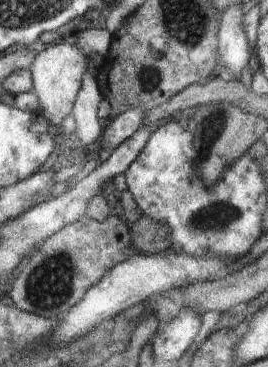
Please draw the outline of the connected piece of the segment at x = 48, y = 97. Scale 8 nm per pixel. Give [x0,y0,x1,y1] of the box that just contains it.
[31,43,88,126]

